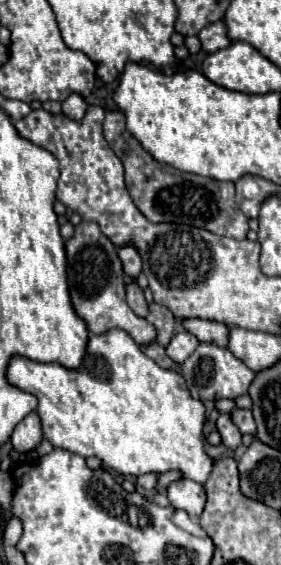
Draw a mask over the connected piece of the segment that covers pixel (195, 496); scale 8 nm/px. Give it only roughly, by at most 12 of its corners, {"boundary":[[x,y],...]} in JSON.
{"boundary":[[180,478],[168,486],[168,500],[198,520],[206,490]]}

